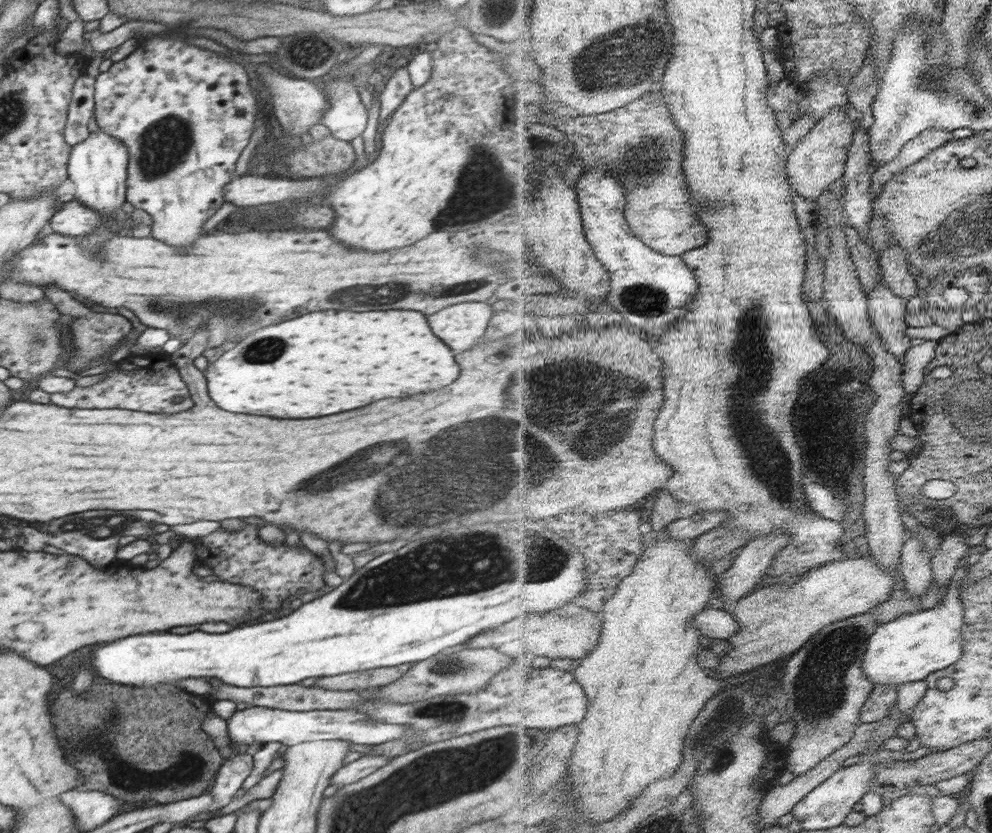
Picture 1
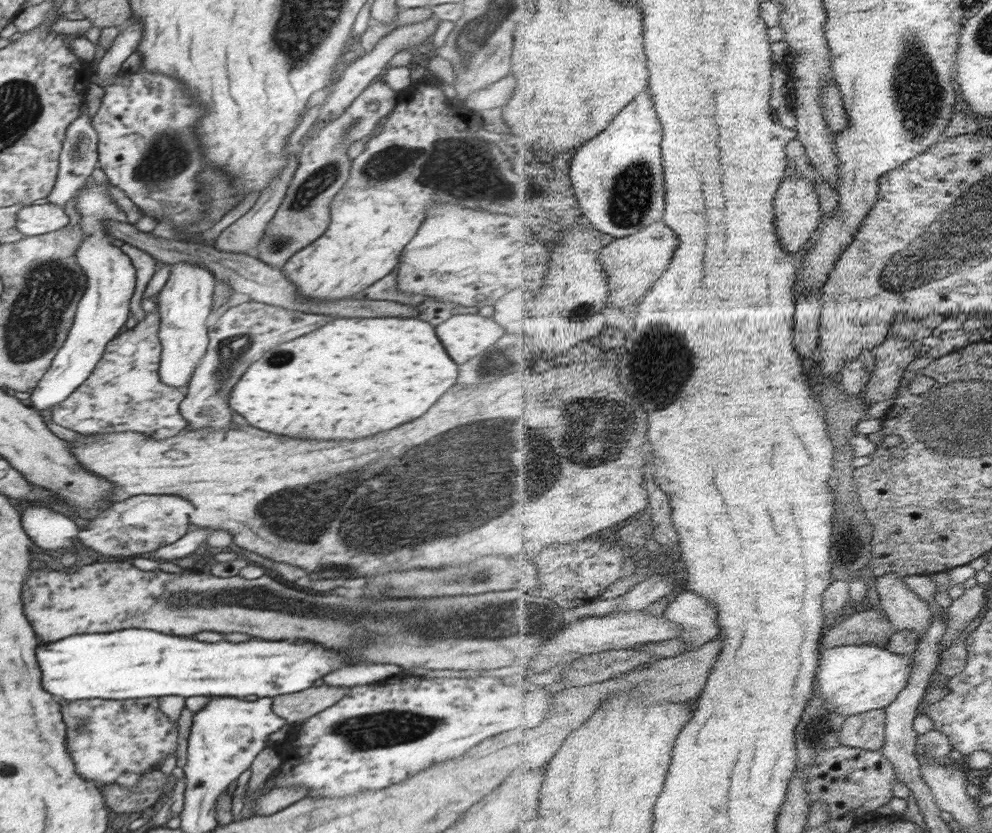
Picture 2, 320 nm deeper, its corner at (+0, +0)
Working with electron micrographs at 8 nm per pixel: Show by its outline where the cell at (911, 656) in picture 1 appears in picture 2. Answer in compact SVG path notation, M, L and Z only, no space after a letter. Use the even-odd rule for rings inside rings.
M862 643L856 645L844 645L830 648L823 653L822 666L819 668L817 678L817 690L821 692L826 701L830 701L832 710L838 709L840 713L852 717L866 712L880 709L888 709L900 699L901 692L906 690L910 683L912 671L914 671L915 657L903 656L891 651L891 647L882 648L875 643Z

